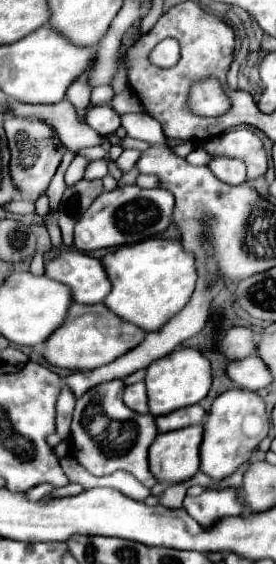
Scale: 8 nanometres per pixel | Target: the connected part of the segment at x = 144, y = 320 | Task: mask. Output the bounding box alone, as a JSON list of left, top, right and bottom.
[100,238,196,332]

